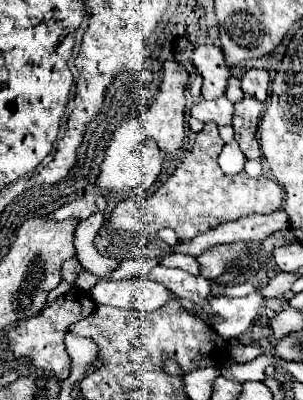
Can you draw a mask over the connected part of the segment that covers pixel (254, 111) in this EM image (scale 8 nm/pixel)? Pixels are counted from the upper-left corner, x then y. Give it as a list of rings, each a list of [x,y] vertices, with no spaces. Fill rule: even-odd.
[[[253,99],[237,101],[235,113],[233,113],[235,141],[239,143],[247,159],[257,159],[257,161],[263,159],[261,147],[257,141],[257,127],[261,123],[261,113],[263,113],[263,105]]]

